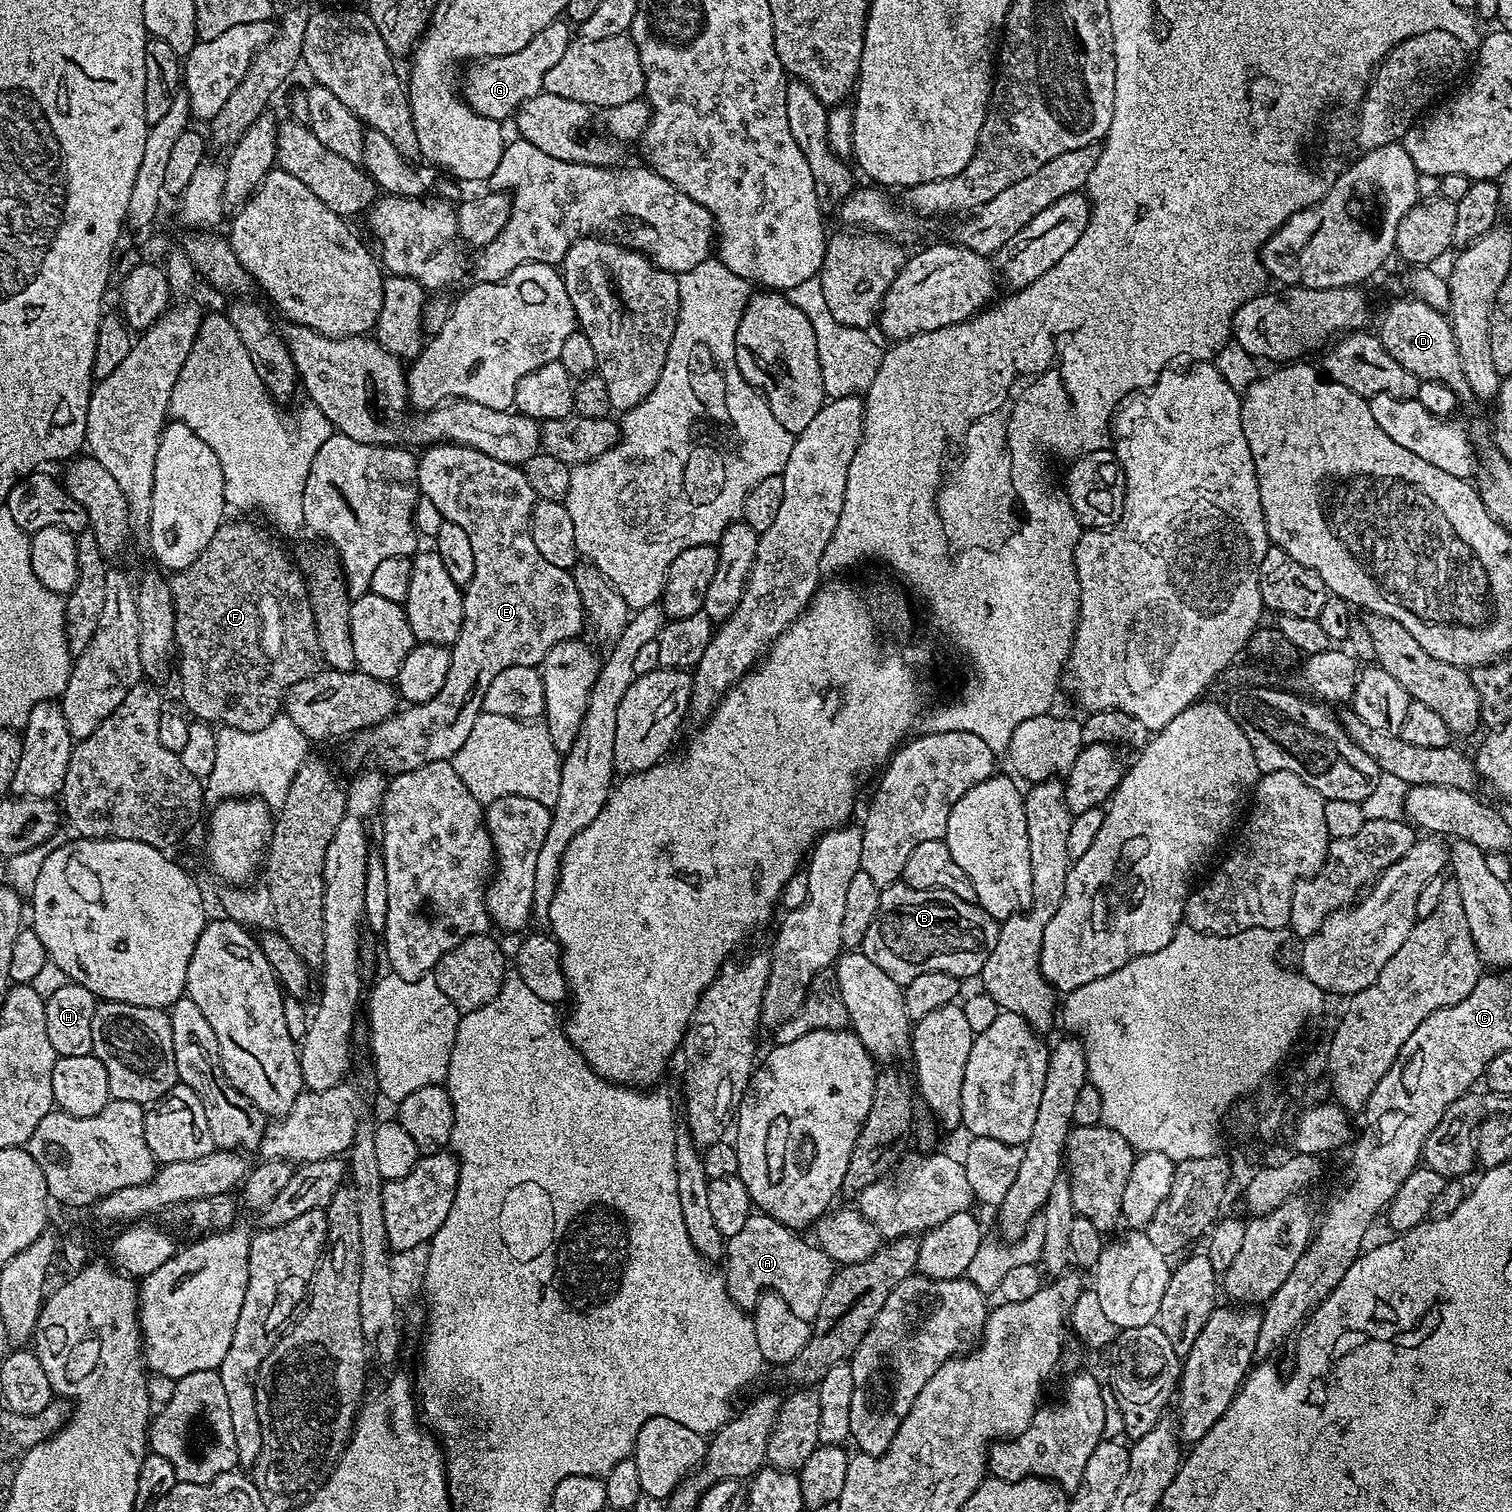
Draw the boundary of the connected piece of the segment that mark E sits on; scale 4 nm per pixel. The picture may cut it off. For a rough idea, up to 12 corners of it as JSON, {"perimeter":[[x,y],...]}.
{"perimeter":[[419,453],[419,495],[466,530],[474,578],[430,702],[347,741],[394,774],[451,761],[510,666],[586,628],[546,562],[523,467]]}

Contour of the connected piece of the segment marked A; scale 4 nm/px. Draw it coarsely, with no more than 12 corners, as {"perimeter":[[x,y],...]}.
{"perimeter":[[763,1214],[727,1237],[739,1308],[765,1290],[812,1322],[834,1261]]}

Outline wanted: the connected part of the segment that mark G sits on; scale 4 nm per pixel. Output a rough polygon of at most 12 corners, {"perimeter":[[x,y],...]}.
{"perimeter":[[561,18],[514,54],[485,56],[462,99],[504,122],[544,91],[573,39]]}

